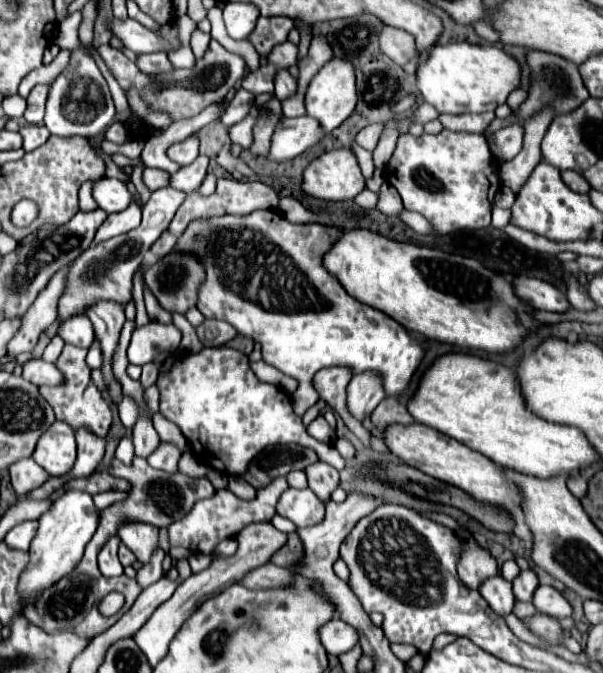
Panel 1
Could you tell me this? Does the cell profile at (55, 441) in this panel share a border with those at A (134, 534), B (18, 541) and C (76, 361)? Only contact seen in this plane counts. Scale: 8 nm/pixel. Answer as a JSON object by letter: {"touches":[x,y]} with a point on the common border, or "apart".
{"A":"apart","B":"apart","C":{"touches":[67,424]}}

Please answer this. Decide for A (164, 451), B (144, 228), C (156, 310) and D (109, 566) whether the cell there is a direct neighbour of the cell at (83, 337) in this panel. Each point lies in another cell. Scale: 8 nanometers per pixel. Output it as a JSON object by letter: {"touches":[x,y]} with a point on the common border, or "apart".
{"A":"apart","B":{"touches":[73,317]},"C":"apart","D":"apart"}

